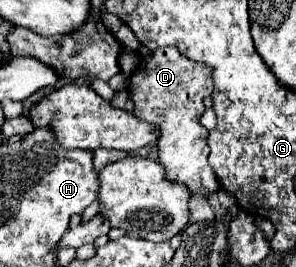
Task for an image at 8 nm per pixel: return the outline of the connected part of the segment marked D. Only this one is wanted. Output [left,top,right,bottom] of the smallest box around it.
[129,47,219,195]

